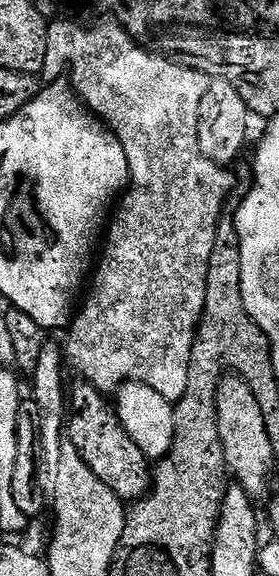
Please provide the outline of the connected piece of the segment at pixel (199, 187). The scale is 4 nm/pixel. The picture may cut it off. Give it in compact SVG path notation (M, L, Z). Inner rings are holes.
M56 21L49 26L48 40L46 41L46 65L42 72L43 78L48 81L60 81L66 76L73 91L80 96L81 103L103 121L108 130L113 131L126 149L128 162L128 178L130 180L126 194L119 204L120 212L111 216L106 227L108 244L104 247L104 256L99 256L94 267L94 274L90 279L92 292L84 303L84 308L75 312L74 318L67 328L68 347L66 343L66 359L69 364L76 366L79 378L83 382L91 383L105 393L119 392L125 383L144 383L150 389L162 393L162 397L179 401L186 393L186 385L190 385L190 363L192 361L192 342L196 340L196 333L200 330L200 318L206 305L206 277L210 269L210 253L214 253L214 241L222 216L225 214L224 202L228 199L228 186L232 179L227 175L221 164L210 161L198 145L198 105L202 105L202 97L206 93L210 79L205 72L195 71L180 61L173 61L163 55L157 55L134 42L123 27L115 21L100 21L95 25L81 25L76 21Z

